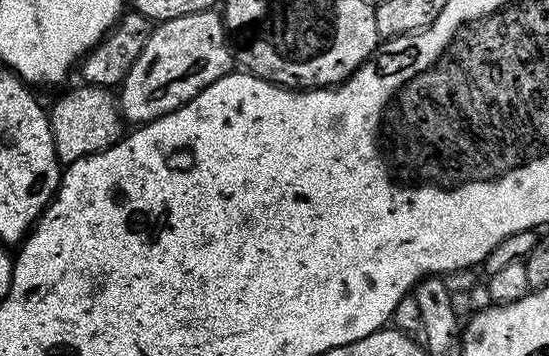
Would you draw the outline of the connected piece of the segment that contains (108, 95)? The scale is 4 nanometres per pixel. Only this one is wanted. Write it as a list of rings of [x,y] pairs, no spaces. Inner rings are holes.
[[[81,83],[78,86],[78,89],[63,94],[54,103],[53,109],[51,105],[48,110],[57,160],[62,163],[77,161],[80,157],[89,157],[92,153],[102,153],[123,136],[123,118],[118,98],[110,90],[100,89],[98,85]]]

